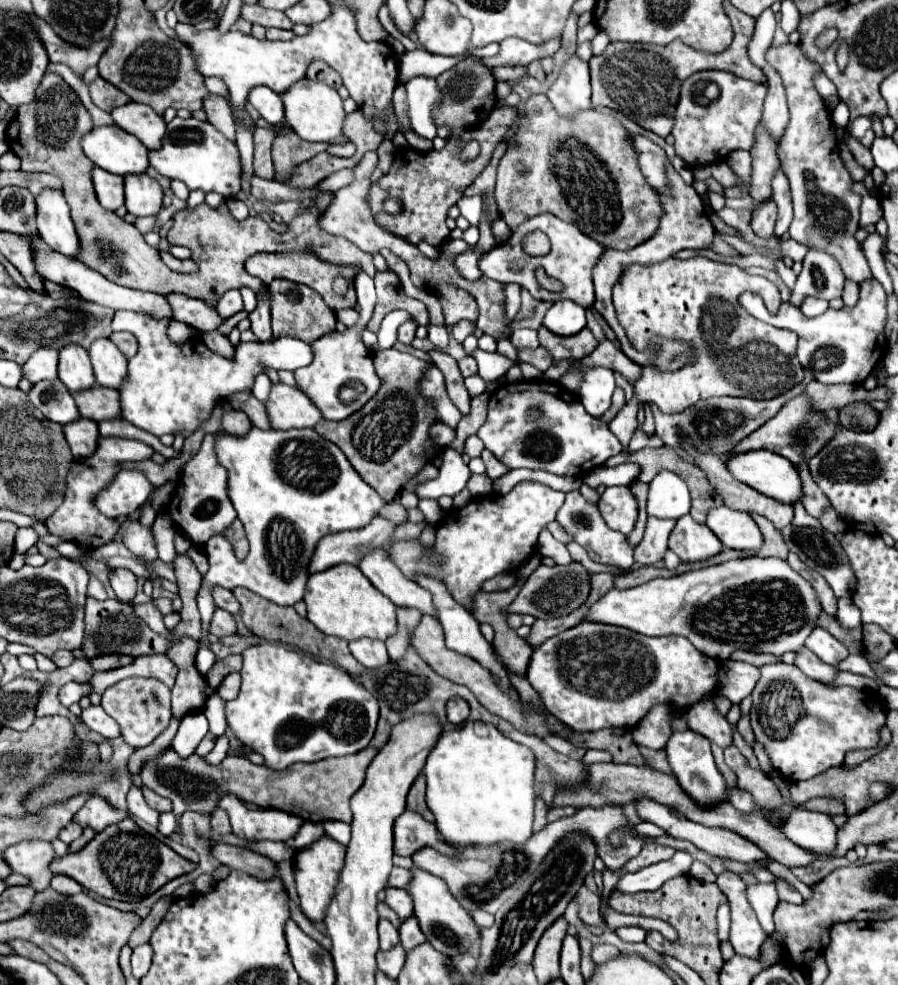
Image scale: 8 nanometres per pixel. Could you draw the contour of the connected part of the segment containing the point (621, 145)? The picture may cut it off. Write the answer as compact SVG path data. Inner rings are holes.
M531 95L521 113L515 145L507 149L499 163L495 199L499 215L513 229L525 219L543 211L577 225L585 235L611 249L633 249L649 239L661 217L661 205L653 187L649 187L637 167L637 155L629 147L629 133L617 119L599 111L585 111L577 115L559 115L545 95Z

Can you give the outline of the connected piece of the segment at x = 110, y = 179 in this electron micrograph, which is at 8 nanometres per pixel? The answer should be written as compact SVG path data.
M93 167L93 185L95 185L95 193L99 203L109 209L109 211L117 211L123 205L123 177L121 175L113 175L101 167Z

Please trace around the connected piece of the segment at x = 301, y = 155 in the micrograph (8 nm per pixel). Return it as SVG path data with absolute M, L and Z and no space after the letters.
M293 131L279 135L273 143L273 163L277 169L277 179L285 181L295 165L309 161L311 157L315 157L317 153L321 153L325 149L327 149L325 143L303 141Z

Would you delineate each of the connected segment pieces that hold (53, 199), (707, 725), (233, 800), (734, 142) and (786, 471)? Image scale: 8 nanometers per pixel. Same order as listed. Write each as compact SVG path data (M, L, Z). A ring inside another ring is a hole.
M43 189L35 197L35 203L39 237L53 251L63 253L65 257L75 257L79 251L79 239L63 193L59 189Z
M703 699L701 703L693 705L693 709L687 711L687 725L691 731L707 737L721 749L733 743L733 729L727 719L715 709L713 699Z
M223 795L217 807L229 815L233 833L245 841L287 841L303 823L303 819L279 809L253 811L235 795Z
M699 71L683 81L681 95L675 111L675 151L689 167L711 165L721 159L727 159L731 151L737 149L753 149L755 145L755 127L761 119L761 107L767 95L765 85L757 85L749 79L741 79L727 71ZM699 81L715 83L719 87L719 97L711 99L713 103L701 105L699 97L695 97L693 89Z
M753 449L753 451L745 451L745 453L739 453L739 455L731 455L727 461L725 461L727 469L731 471L731 475L753 487L755 491L767 495L767 497L773 497L781 503L795 503L803 497L803 491L801 491L801 479L797 475L797 469L793 463L789 463L789 459L781 457L781 455L775 455L773 451L767 451L767 449Z

